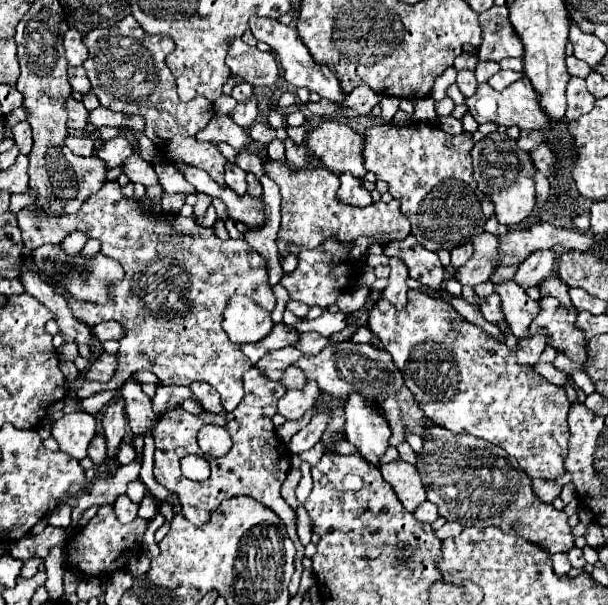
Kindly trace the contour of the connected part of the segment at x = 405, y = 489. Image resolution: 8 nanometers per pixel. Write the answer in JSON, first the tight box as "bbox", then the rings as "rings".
{"bbox":[381,461,425,511],"rings":[[[393,461],[381,467],[381,475],[389,485],[393,485],[395,495],[407,511],[415,511],[415,507],[425,501],[425,489],[413,465],[405,461]]]}

